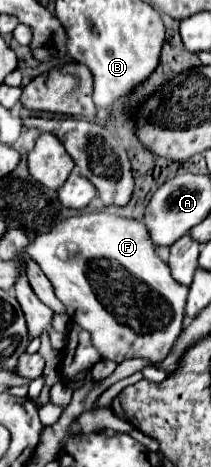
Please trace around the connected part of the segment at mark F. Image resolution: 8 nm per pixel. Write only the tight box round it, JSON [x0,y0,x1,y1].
[24,213,188,363]

